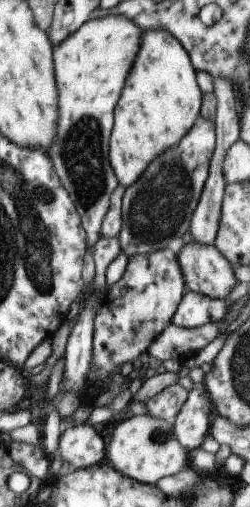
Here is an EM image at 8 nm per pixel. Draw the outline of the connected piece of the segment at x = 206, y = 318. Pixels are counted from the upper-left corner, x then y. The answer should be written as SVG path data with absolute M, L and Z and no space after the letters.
M187 290L172 317L172 324L181 328L198 328L211 322L222 322L227 315L227 303Z

